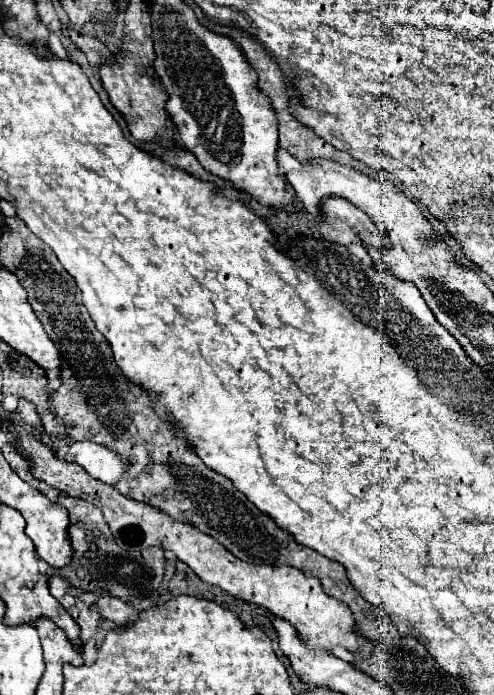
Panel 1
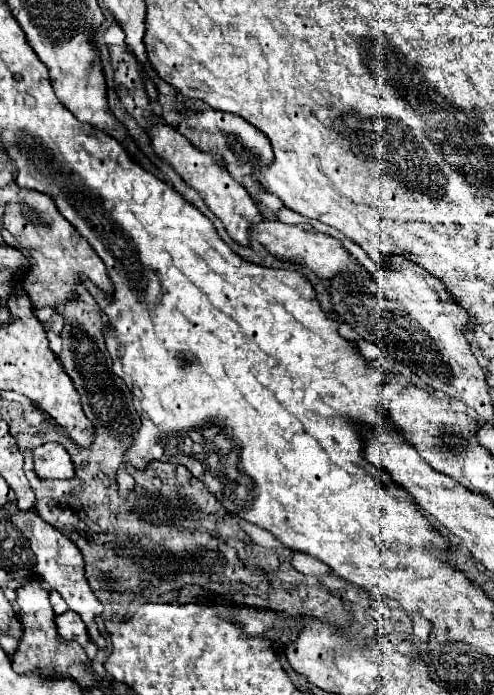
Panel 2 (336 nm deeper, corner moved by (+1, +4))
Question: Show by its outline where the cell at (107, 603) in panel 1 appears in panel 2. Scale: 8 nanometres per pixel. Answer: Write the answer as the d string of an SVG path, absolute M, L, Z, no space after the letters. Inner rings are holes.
M65 611L63 615L57 615L55 623L57 623L57 631L65 639L77 641L81 647L87 647L91 643L87 627L85 627L85 623L81 621L81 617L75 611Z

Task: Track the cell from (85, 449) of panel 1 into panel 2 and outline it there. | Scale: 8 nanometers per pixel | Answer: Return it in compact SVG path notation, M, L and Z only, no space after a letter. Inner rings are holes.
M45 443L41 447L33 449L35 457L35 471L43 479L73 479L75 477L75 465L59 443Z

